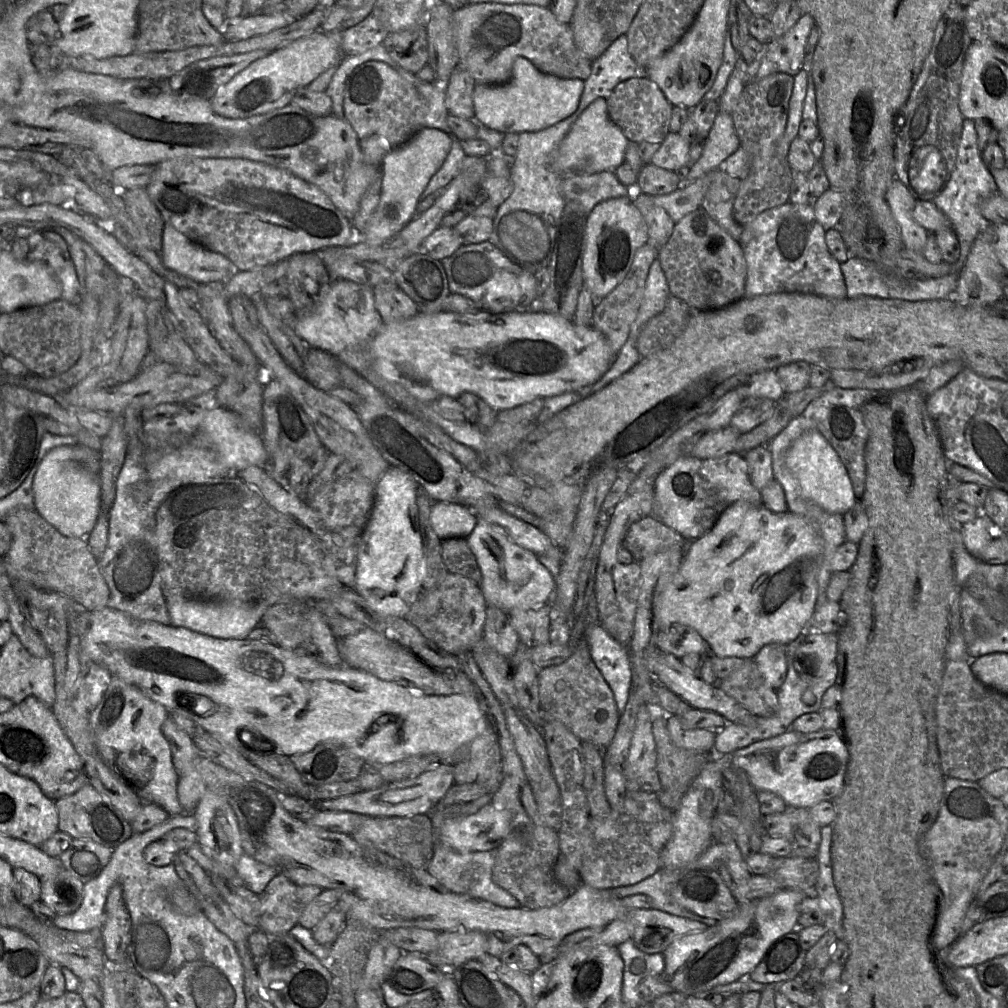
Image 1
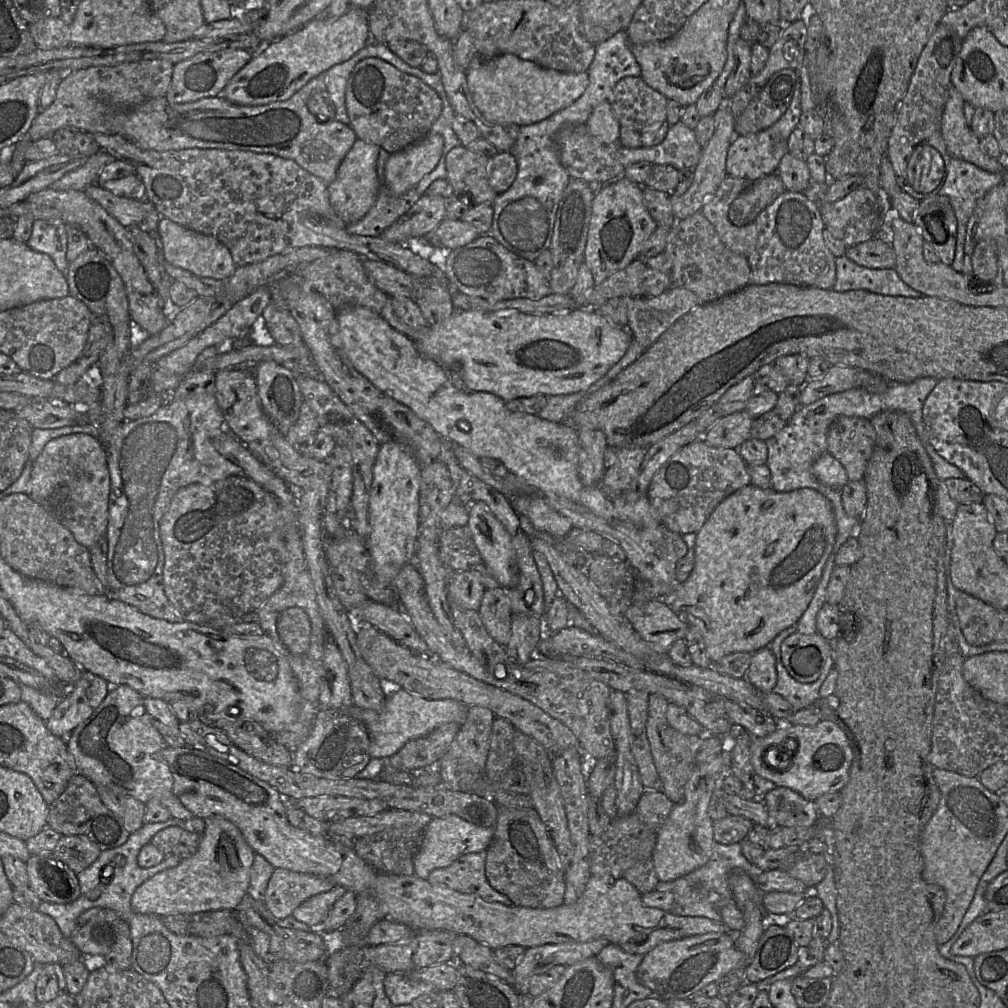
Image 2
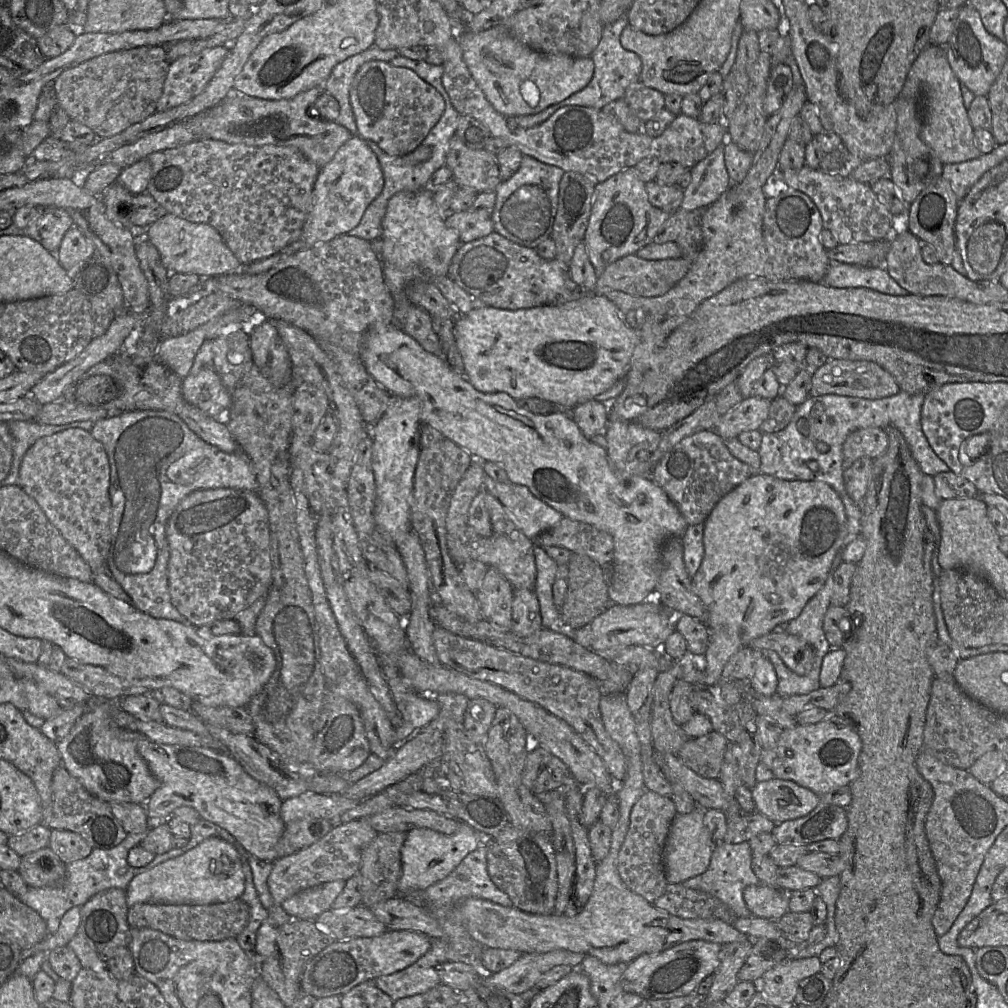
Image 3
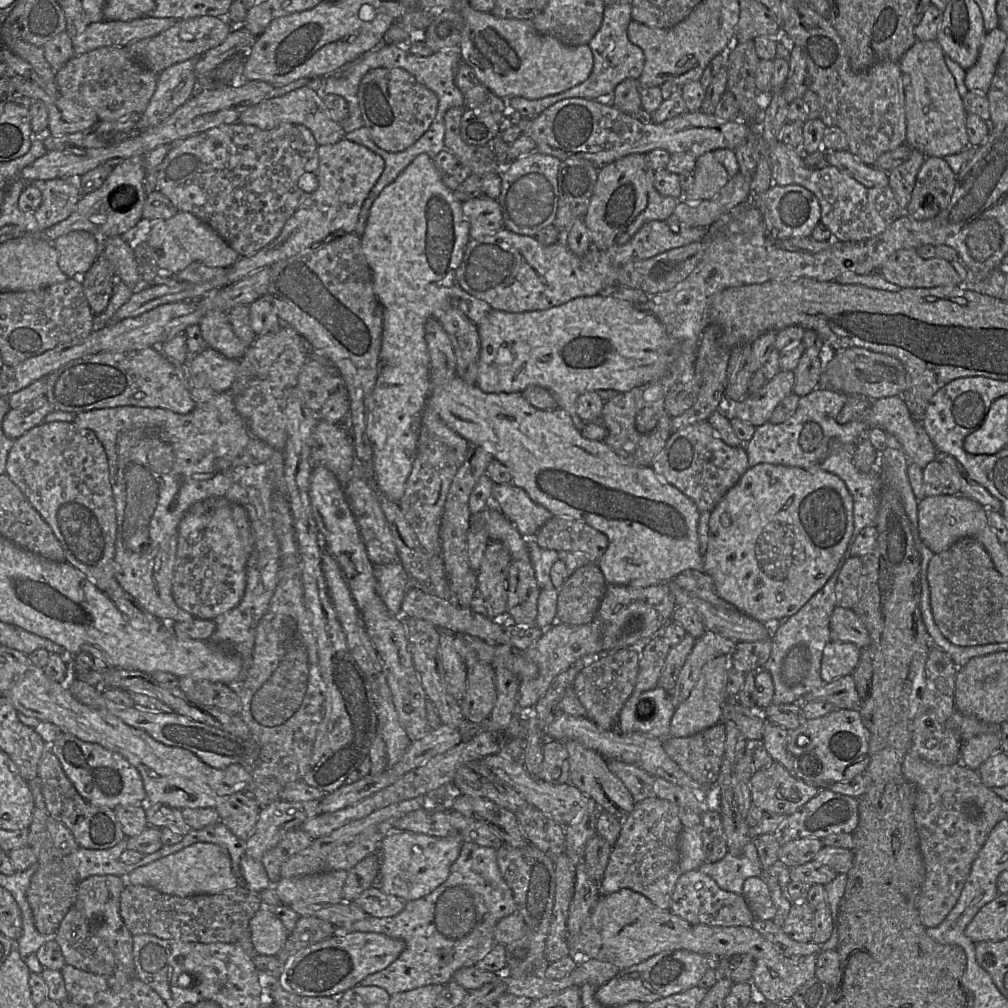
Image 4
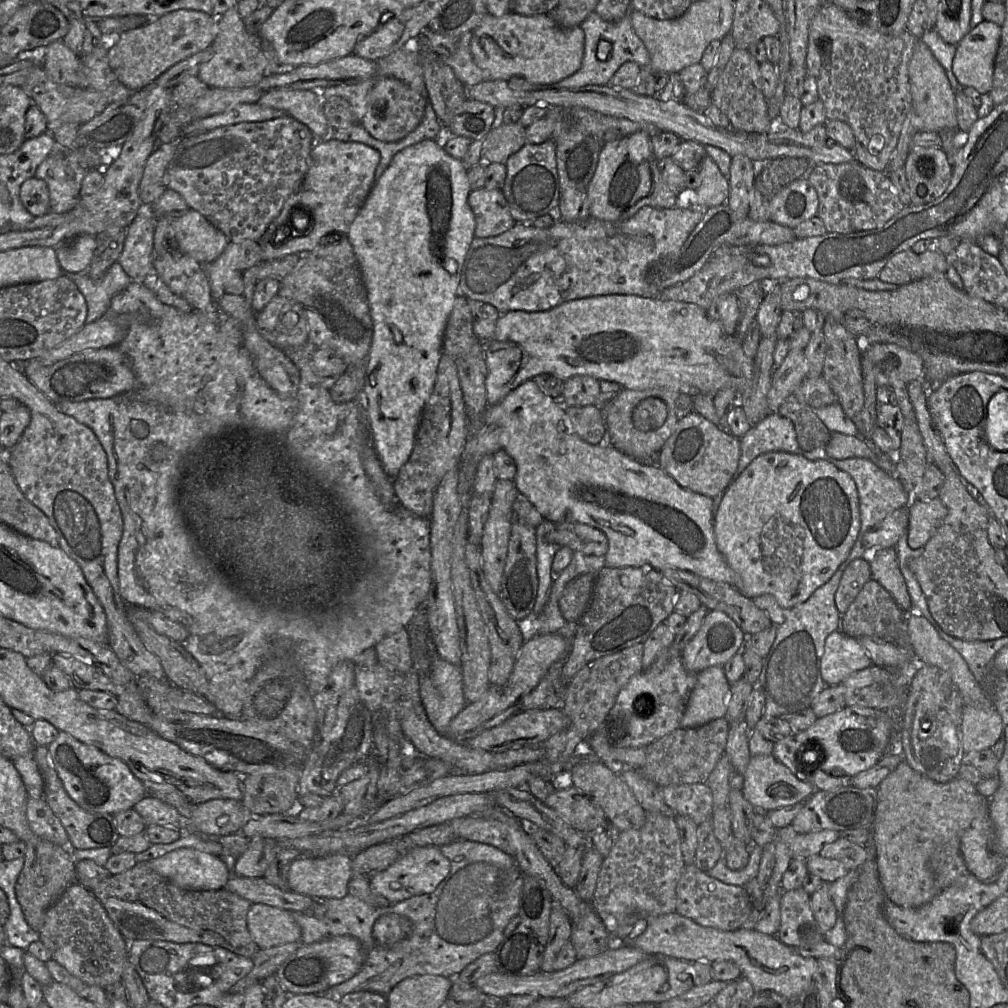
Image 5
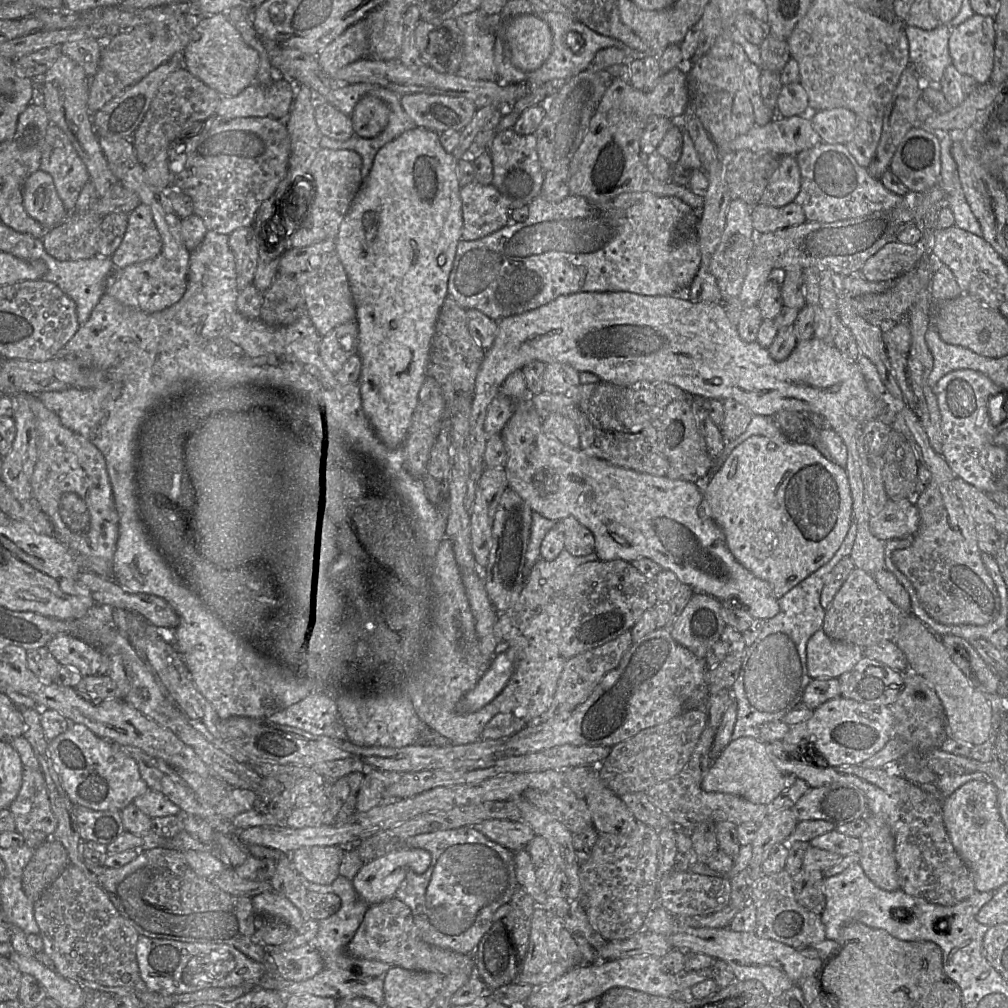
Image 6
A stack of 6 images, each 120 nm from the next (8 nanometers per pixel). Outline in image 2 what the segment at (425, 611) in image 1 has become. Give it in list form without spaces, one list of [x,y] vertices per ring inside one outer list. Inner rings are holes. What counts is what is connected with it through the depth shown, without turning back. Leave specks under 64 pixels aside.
[[[478,571],[455,572],[448,585],[448,603],[479,611],[486,587]]]

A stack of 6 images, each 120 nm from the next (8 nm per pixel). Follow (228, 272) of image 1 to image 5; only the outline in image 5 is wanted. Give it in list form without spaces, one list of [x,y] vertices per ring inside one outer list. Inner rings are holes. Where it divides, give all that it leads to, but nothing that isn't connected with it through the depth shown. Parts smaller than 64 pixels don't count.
[[[195,210],[171,219],[171,227],[179,248],[202,265],[220,257],[229,243],[221,231]]]

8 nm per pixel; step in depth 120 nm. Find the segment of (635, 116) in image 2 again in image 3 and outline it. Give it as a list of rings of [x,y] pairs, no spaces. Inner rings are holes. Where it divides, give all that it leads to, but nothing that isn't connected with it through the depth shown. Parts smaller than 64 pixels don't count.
[[[640,81],[631,84],[625,90],[623,98],[633,114],[643,123],[652,119],[660,110],[665,108],[664,95],[645,86]]]

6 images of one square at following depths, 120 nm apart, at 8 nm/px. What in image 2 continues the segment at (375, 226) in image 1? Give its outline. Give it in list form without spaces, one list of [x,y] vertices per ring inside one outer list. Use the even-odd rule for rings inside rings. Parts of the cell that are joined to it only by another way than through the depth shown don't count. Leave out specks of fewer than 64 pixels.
[[[439,134],[427,136],[391,154],[385,165],[385,184],[395,196],[416,186],[439,163],[444,139]]]

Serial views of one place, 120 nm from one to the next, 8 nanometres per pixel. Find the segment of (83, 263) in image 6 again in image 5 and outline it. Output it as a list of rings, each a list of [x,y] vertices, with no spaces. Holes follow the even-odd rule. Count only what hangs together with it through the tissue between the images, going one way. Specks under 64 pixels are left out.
[[[118,262],[114,263],[100,280],[92,279],[86,272],[62,273],[76,284],[85,298],[87,305],[85,324],[103,318],[109,310],[111,299],[132,282]]]

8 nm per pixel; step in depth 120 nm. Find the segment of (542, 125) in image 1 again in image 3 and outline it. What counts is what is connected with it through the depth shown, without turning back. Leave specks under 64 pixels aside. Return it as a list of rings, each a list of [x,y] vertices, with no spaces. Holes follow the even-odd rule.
[[[462,17],[452,21],[471,75],[494,109],[505,117],[539,113],[580,91],[592,78],[591,57],[536,51],[515,39],[502,25],[473,33],[467,30]]]

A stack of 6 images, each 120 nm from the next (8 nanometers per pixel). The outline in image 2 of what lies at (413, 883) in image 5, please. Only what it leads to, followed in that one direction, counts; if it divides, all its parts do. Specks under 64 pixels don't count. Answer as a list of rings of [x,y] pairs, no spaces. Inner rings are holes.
[[[458,815],[433,817],[425,828],[423,843],[414,857],[414,874],[420,878],[428,879],[434,869],[447,867],[464,855],[488,849],[494,835],[494,827],[481,827]]]

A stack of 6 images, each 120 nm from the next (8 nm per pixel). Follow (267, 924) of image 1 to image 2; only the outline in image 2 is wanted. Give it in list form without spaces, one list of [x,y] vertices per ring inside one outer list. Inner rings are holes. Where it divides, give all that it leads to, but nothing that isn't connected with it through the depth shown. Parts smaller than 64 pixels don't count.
[[[276,868],[268,882],[264,903],[275,919],[283,919],[292,916],[293,911],[310,897],[327,892],[335,886],[332,880],[325,877]]]

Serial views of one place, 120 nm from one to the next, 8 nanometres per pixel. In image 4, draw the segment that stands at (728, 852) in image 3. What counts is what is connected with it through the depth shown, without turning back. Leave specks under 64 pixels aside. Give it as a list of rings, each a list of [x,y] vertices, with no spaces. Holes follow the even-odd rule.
[[[749,842],[741,856],[728,853],[714,863],[704,862],[699,870],[709,876],[722,890],[743,895],[743,883],[750,877],[761,876],[762,867],[754,842]]]

